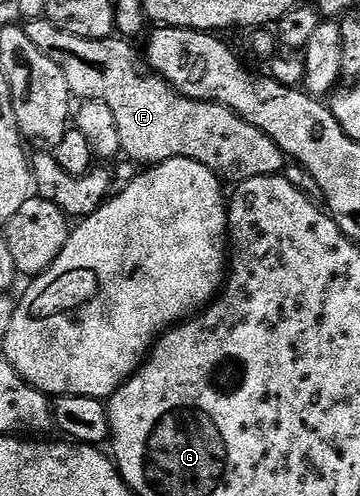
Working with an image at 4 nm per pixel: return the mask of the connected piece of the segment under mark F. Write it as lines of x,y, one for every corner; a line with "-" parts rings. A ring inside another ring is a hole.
45,18
31,20
25,25
28,38
32,38
35,46
43,52
56,66
60,66
64,79
68,81
71,97
79,101
95,100
104,102
110,107
116,117
116,126
120,129
121,155
142,164
138,166
153,166
163,164
176,158
195,160
200,162
225,183
239,184
260,176
279,175
286,166
286,157
283,155
274,140
268,138
258,127
252,126
246,120
236,115
230,108
219,104
193,100
190,97
179,95
172,85
167,84
160,76
142,73
143,65
140,56
134,53
129,39
111,38
108,40
89,40
80,38
76,34
68,34
62,28
57,28

